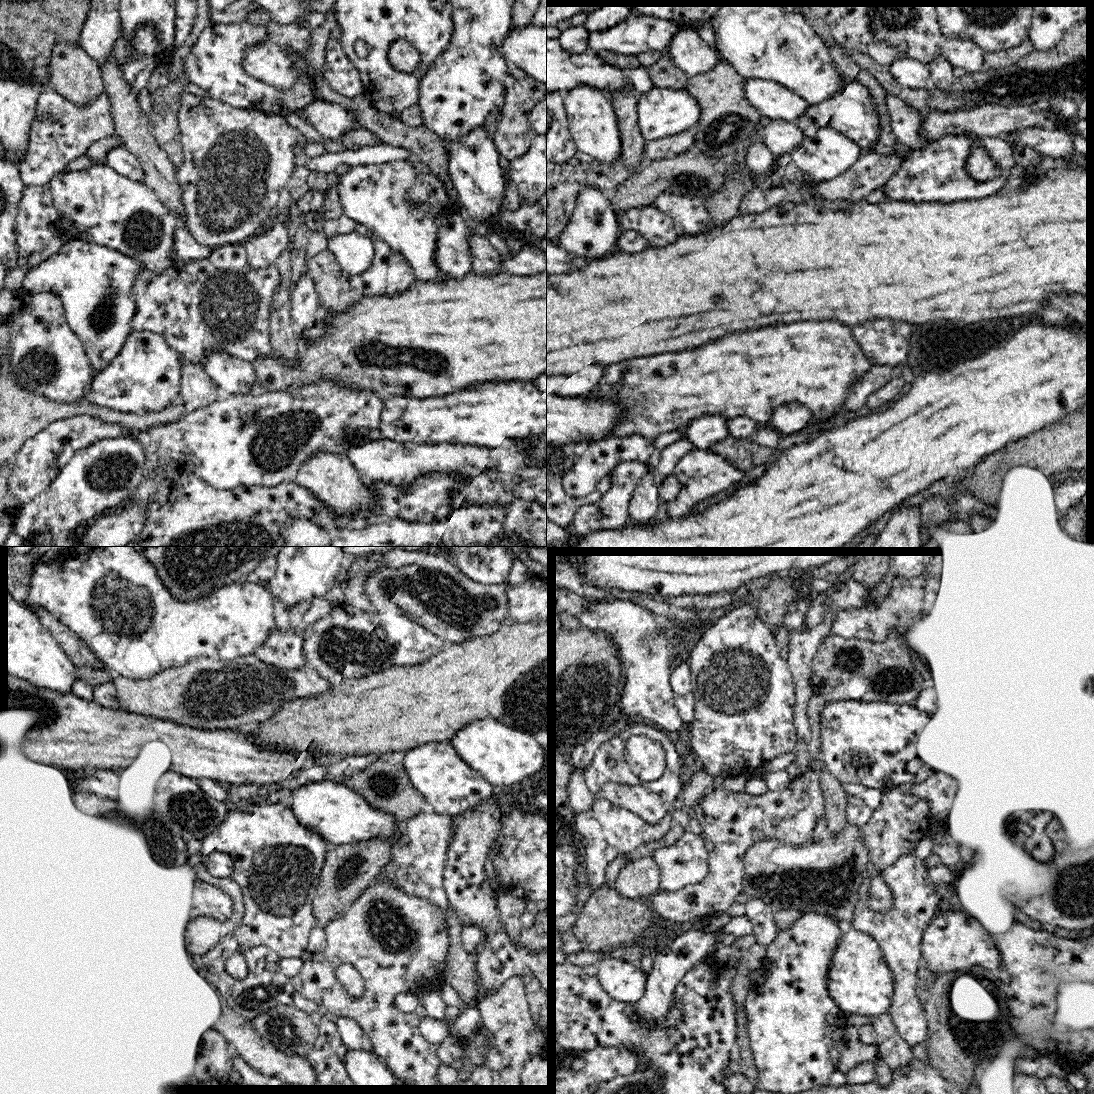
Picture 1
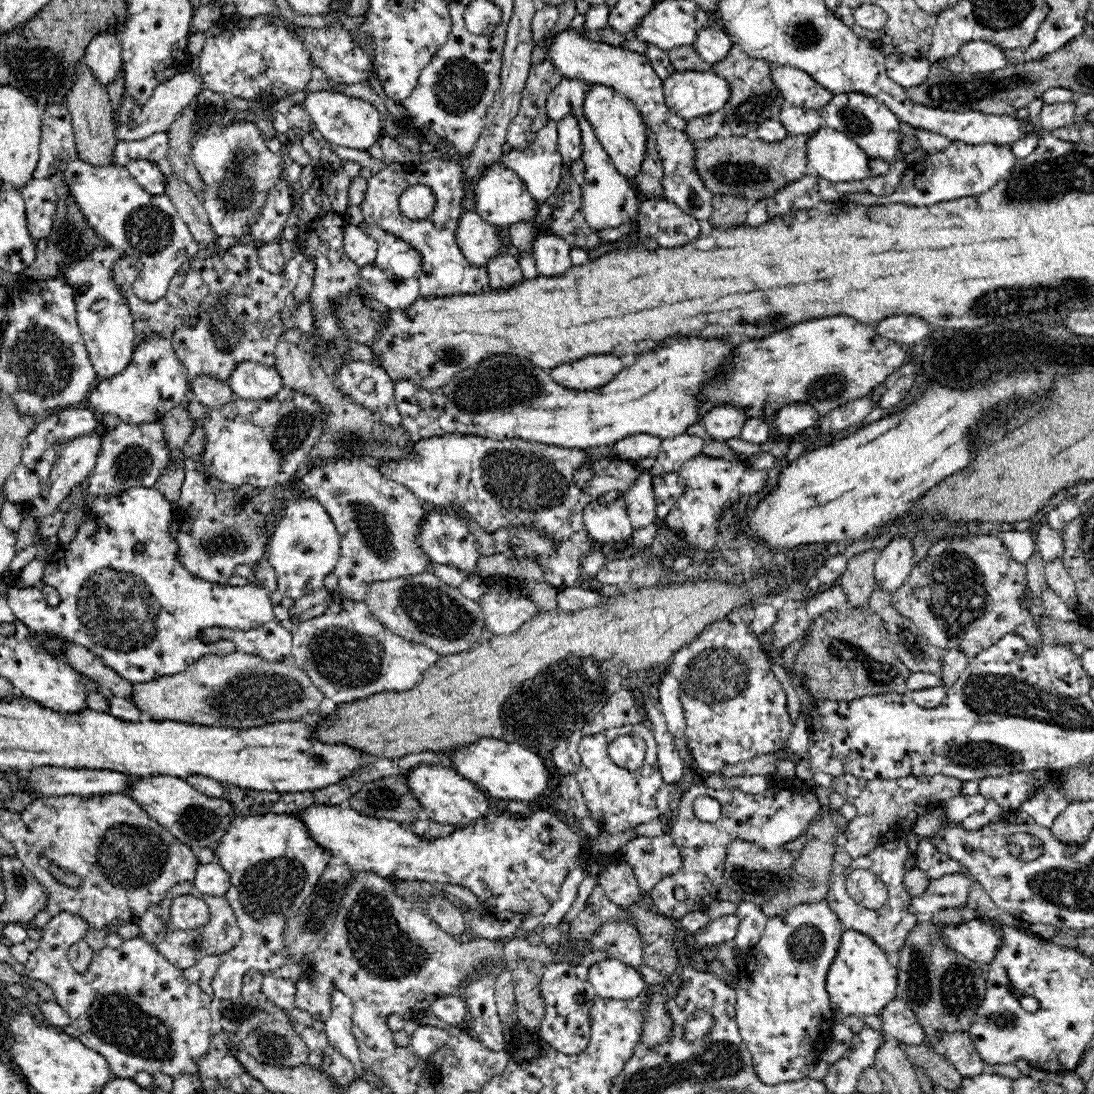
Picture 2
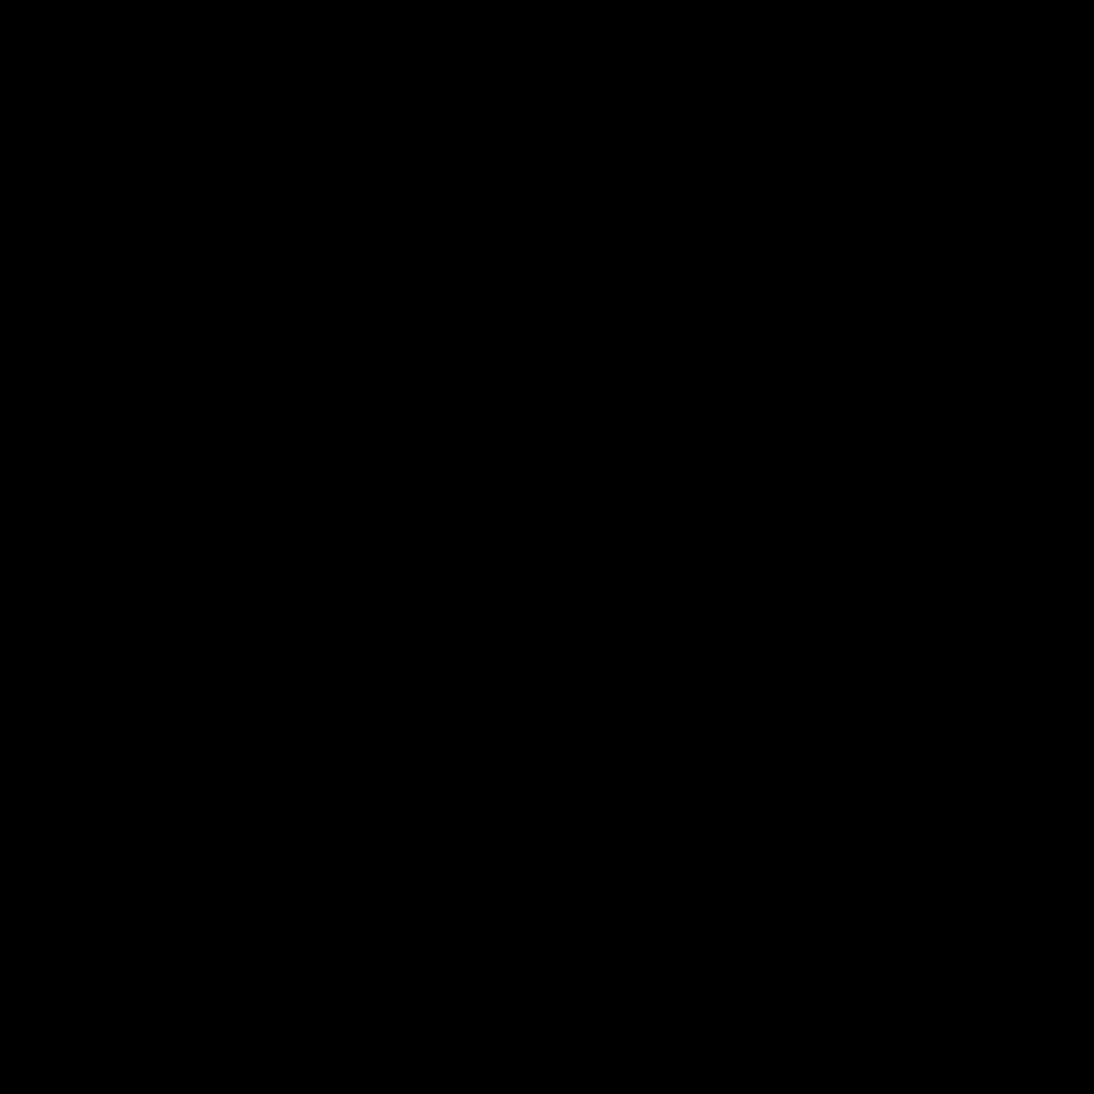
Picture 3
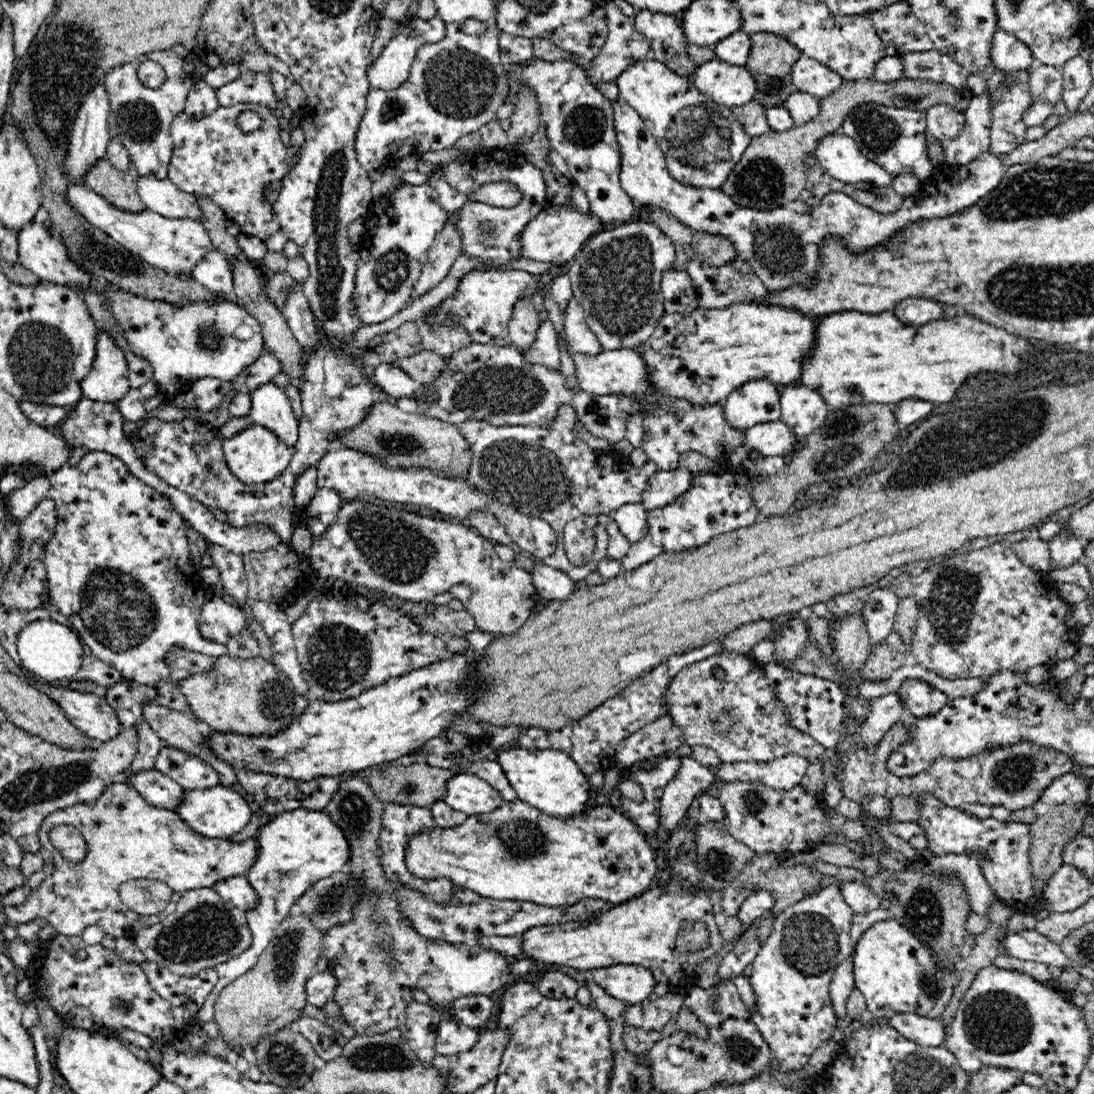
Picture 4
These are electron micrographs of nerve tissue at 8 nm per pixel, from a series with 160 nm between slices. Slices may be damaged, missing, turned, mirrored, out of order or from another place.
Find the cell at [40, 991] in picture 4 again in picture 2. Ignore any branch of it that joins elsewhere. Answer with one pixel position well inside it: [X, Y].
[133, 1006]

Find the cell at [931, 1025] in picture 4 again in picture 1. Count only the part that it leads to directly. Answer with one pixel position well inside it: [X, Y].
[900, 932]

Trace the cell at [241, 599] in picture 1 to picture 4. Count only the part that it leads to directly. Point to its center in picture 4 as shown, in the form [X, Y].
[119, 567]

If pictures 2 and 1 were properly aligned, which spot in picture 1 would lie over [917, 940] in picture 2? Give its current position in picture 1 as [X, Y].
[931, 943]

